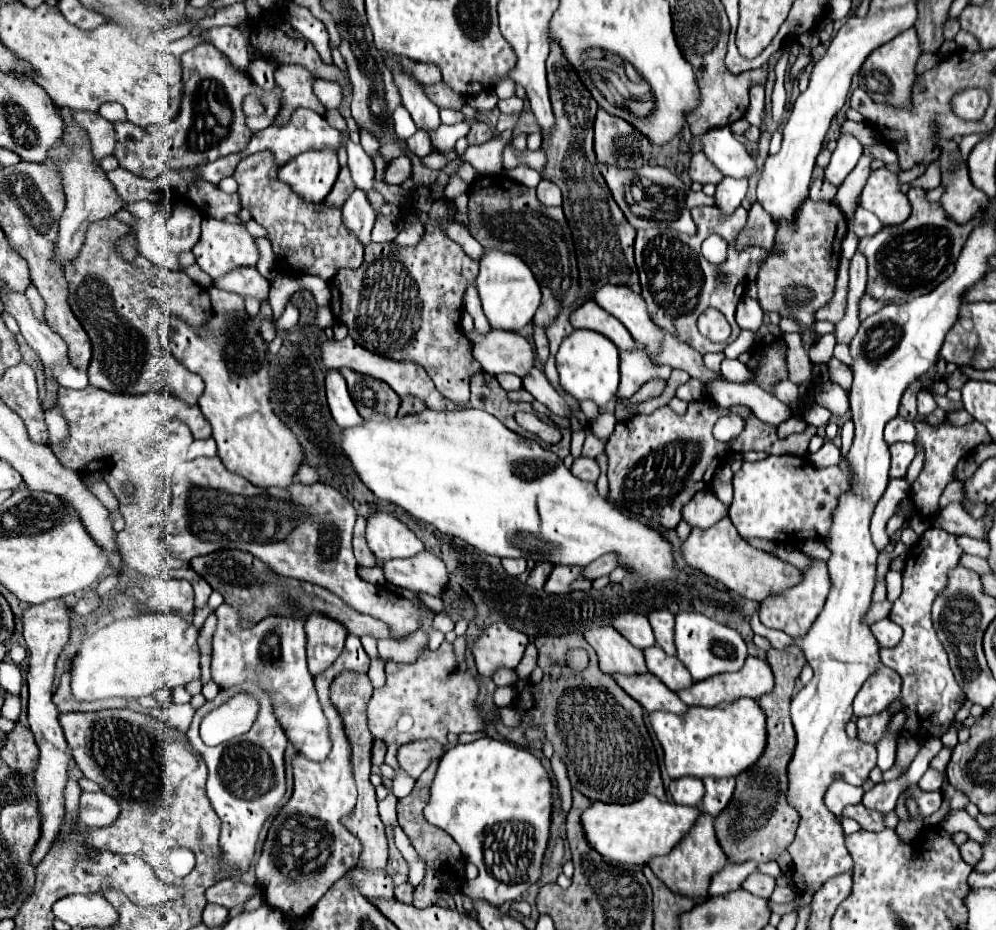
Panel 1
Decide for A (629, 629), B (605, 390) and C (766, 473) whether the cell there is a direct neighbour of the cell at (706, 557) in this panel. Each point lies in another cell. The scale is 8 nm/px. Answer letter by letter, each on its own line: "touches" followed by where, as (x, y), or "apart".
A: apart
B: apart
C: touches (736, 528)

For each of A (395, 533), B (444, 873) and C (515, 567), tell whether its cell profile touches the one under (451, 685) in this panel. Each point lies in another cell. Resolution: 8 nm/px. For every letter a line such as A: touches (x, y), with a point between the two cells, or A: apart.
A: apart
B: touches (410, 791)
C: apart

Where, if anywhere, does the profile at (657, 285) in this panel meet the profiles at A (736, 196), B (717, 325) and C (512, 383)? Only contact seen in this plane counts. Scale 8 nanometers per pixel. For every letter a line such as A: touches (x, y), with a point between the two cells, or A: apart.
A: touches (723, 214)
B: touches (709, 338)
C: apart

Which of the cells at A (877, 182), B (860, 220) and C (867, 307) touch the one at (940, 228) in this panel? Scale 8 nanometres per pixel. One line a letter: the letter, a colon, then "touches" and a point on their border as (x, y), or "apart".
A: touches (907, 216)
B: touches (871, 235)
C: touches (875, 298)

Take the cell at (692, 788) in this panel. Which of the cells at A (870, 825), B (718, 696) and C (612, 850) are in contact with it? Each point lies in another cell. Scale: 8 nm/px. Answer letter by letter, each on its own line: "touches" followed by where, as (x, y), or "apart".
A: apart
B: apart
C: touches (686, 805)

